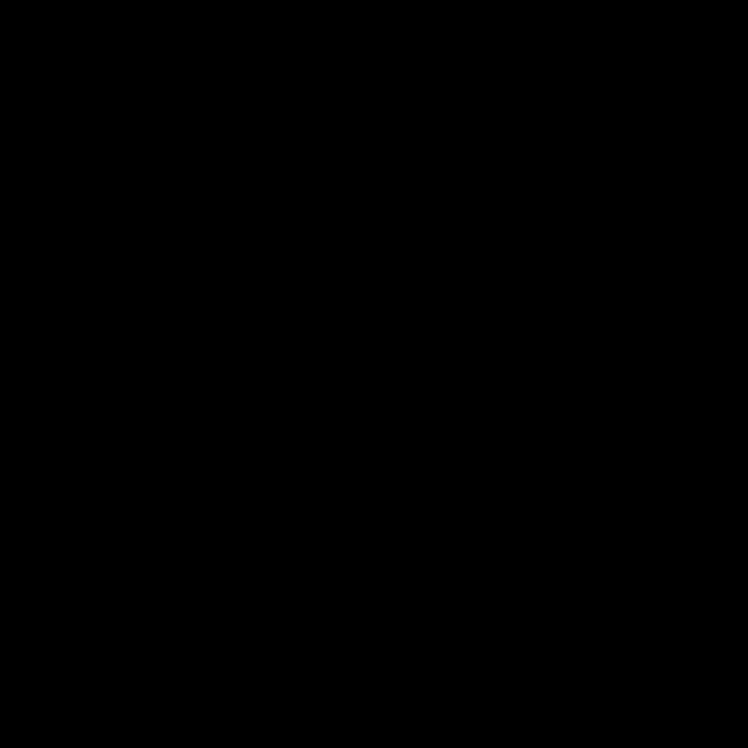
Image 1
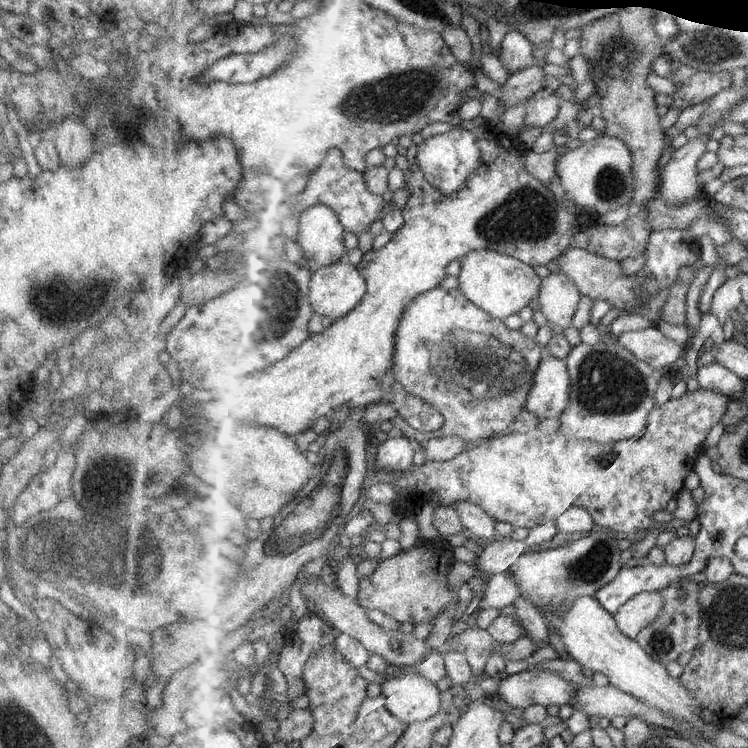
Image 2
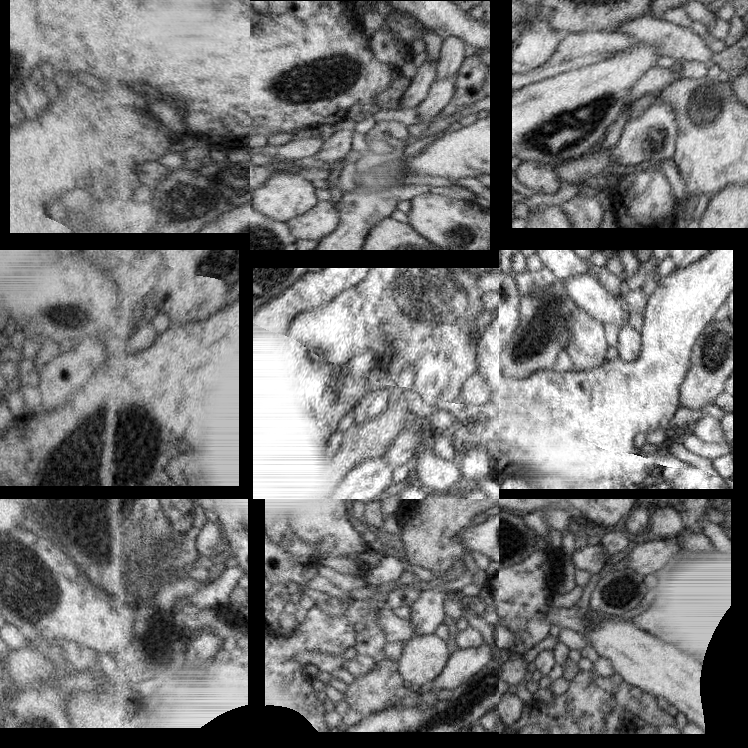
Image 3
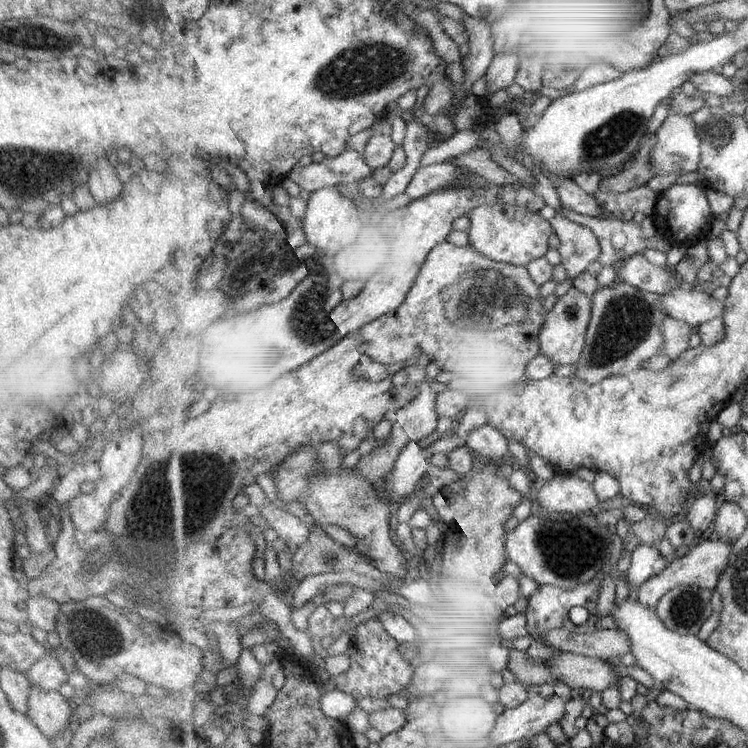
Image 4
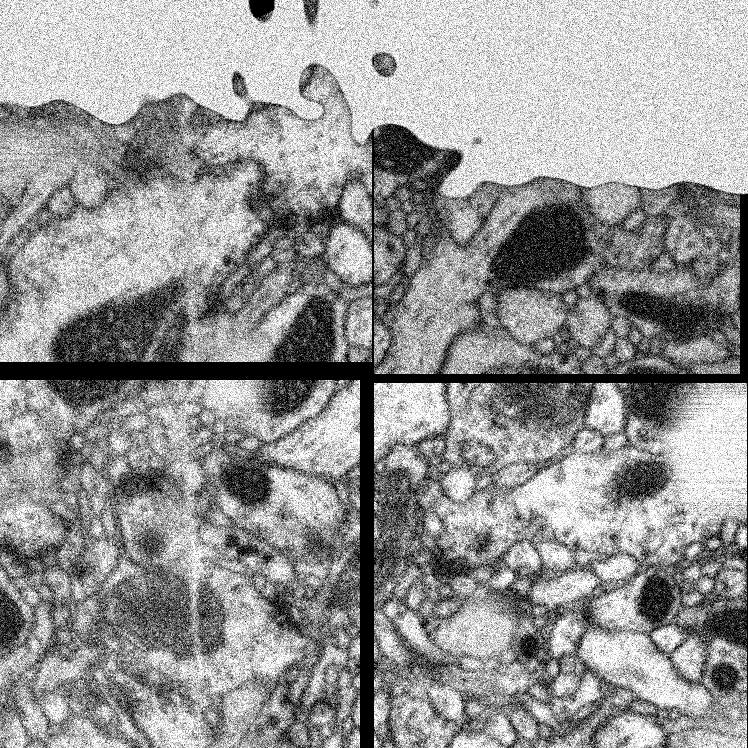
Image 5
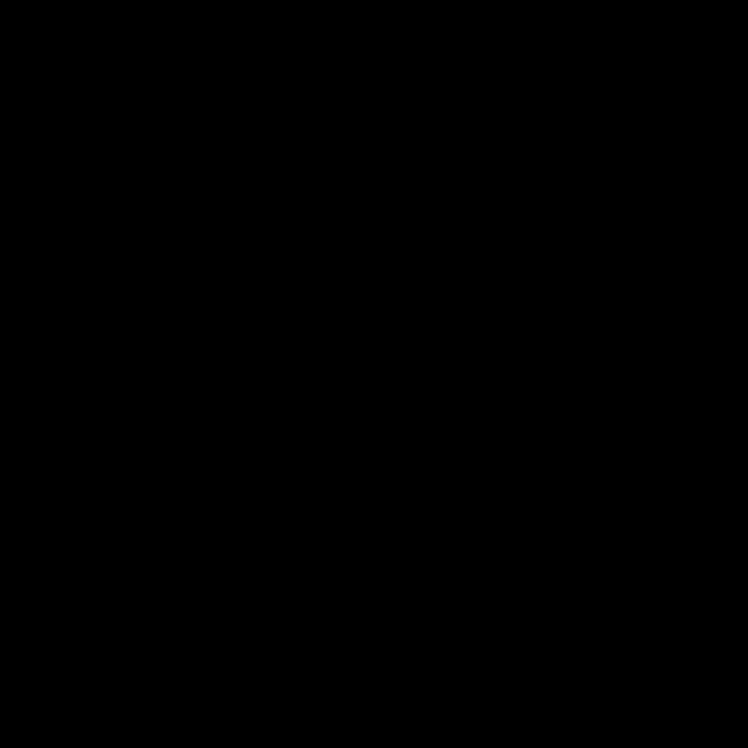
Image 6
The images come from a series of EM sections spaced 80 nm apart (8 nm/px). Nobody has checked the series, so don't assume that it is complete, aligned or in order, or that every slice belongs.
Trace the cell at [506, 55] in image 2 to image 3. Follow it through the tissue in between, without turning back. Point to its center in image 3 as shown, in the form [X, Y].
[452, 57]

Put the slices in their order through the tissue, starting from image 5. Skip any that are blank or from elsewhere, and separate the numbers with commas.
5, 2, 4, 3

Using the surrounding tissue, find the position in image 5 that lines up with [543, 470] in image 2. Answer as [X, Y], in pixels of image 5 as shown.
[603, 491]

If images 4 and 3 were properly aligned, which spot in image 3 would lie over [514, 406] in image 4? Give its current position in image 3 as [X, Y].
[479, 442]

